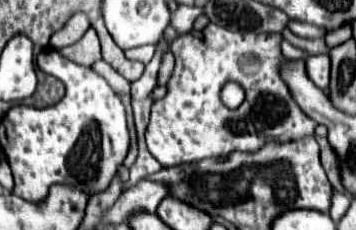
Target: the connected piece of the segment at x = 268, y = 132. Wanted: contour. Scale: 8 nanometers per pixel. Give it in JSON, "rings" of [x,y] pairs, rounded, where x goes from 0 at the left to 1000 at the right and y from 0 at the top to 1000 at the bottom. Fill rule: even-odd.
{"rings":[[[587,100],[570,135],[576,170],[565,178],[559,161],[525,143],[503,152],[480,187],[480,222],[492,239],[492,309],[486,335],[469,370],[469,413],[458,430],[441,430],[424,457],[424,526],[413,552],[413,639],[424,674],[458,717],[458,726],[492,726],[508,709],[542,709],[565,700],[581,683],[638,683],[654,657],[688,657],[688,665],[722,665],[739,648],[750,622],[778,613],[778,622],[812,622],[834,613],[851,596],[868,596],[885,578],[890,535],[868,517],[840,457],[829,448],[823,413],[812,404],[806,361],[789,335],[789,300],[801,283],[801,248],[789,230],[789,143],[654,143],[632,117]],[[632,352],[666,352],[688,387],[688,439],[677,448],[671,474],[638,474],[621,430],[621,378]]]}

